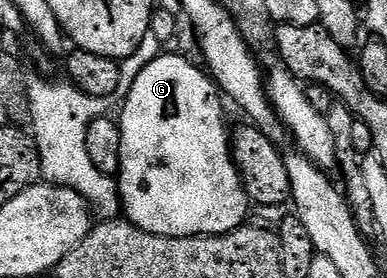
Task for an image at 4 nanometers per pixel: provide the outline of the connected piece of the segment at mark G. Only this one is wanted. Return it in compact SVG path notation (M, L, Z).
M162 54L152 59L135 76L122 106L116 181L124 218L144 232L165 238L227 234L247 221L248 199L238 166L234 163L232 138L228 126L226 130L226 114L222 111L223 99L214 79L201 65L198 66L178 54Z

